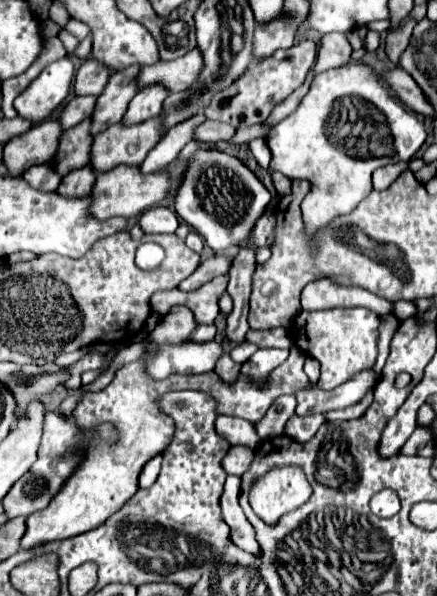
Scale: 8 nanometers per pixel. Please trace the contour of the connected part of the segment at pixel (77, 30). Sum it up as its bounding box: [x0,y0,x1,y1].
[64,19,90,41]

